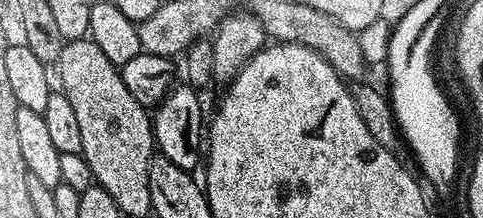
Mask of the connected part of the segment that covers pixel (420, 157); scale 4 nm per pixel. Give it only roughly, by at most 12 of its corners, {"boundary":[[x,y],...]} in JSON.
{"boundary":[[391,30],[385,70],[418,172],[450,194],[459,117],[415,66],[420,30]]}

